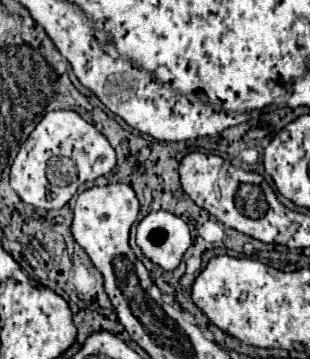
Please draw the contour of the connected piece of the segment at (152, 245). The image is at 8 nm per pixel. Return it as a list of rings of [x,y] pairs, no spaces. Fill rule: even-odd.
[[[150,212],[136,228],[136,244],[148,260],[166,272],[180,266],[184,254],[192,246],[188,224],[172,212]]]

